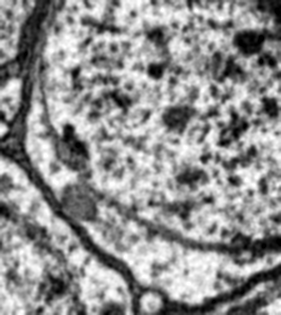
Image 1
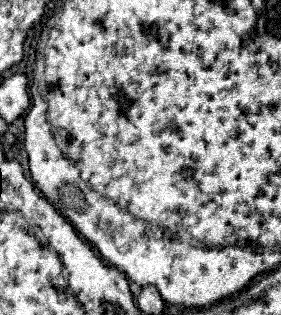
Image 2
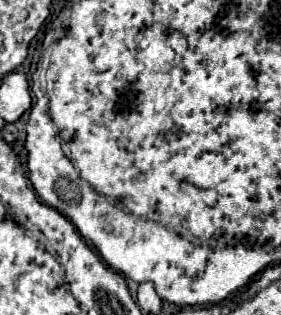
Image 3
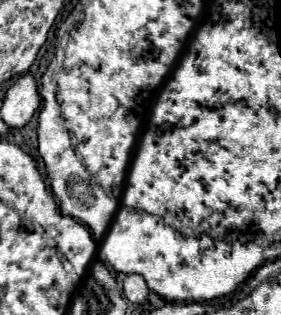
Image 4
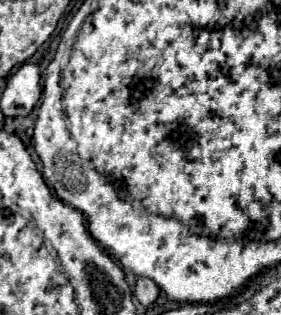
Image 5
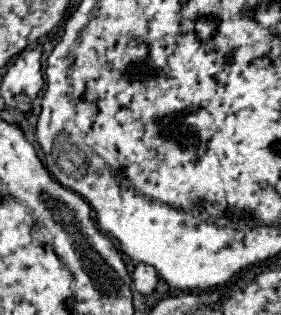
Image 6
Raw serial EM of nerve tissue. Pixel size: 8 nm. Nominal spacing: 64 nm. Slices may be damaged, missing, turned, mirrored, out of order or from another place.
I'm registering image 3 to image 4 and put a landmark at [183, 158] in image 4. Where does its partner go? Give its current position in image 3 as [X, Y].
[200, 167]

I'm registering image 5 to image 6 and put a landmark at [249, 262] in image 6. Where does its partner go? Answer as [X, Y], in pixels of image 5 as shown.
[250, 273]

